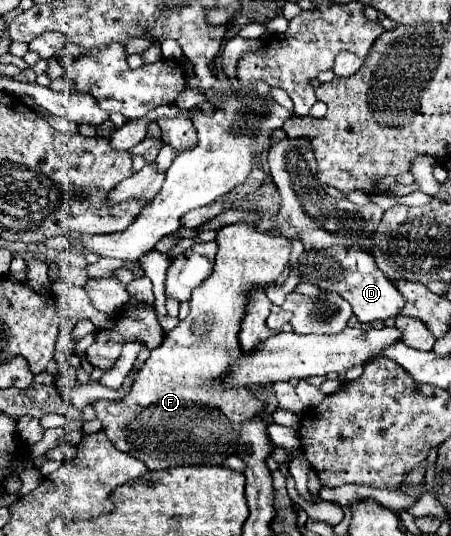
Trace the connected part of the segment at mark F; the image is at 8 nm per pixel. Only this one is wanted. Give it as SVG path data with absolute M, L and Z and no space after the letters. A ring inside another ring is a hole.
M241 219L233 225L225 225L217 231L219 253L215 257L215 269L205 283L193 289L189 301L189 315L169 333L165 333L163 343L151 351L149 359L143 363L133 391L121 401L95 401L93 409L97 419L103 423L103 431L109 435L113 445L143 461L149 469L167 469L177 465L223 465L227 457L237 453L239 445L239 429L241 423L255 417L259 413L259 405L249 389L229 387L229 389L211 389L225 373L233 367L233 359L239 355L239 329L245 317L245 307L249 301L249 293L255 287L271 287L277 277L283 273L289 253L291 241L283 235L271 235L257 231L259 219Z

